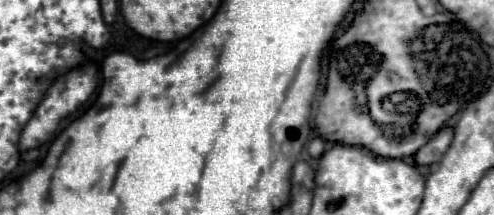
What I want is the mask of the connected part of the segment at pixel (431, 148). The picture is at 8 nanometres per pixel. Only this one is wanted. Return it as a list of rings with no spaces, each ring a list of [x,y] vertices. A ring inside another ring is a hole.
[[[445,126],[441,128],[423,148],[419,148],[419,152],[415,154],[415,160],[417,164],[435,164],[443,158],[445,150],[449,148],[451,144],[451,136],[453,136],[453,128],[451,126]]]

